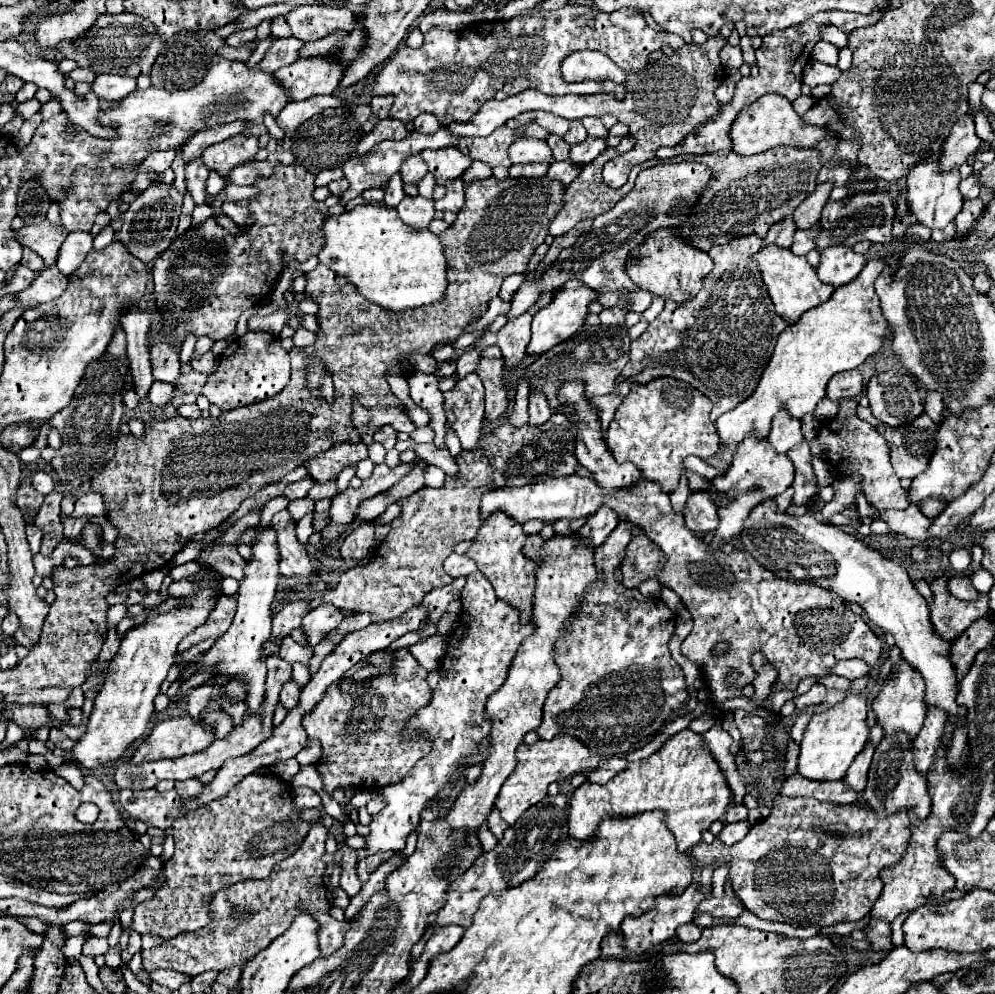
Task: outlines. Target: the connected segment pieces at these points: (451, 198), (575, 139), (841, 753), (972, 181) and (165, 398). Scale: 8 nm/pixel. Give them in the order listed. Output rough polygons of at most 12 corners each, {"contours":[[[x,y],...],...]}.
{"contours":[[[461,179],[445,183],[445,197],[435,201],[435,209],[453,211],[465,203]],[[581,121],[571,125],[571,133],[565,133],[569,145],[583,143],[587,131]],[[867,699],[813,715],[797,773],[841,781],[863,751]],[[973,175],[963,179],[963,199],[979,197],[979,181]],[[153,381],[149,401],[167,405],[173,399],[171,383]]]}

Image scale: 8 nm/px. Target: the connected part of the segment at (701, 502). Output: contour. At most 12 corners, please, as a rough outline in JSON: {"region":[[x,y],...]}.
{"region":[[709,491],[689,495],[685,525],[709,533],[719,525]]}

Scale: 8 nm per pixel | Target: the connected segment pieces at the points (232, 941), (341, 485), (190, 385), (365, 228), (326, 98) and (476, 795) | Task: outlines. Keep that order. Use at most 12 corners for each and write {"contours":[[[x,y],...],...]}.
{"contours":[[[327,827],[267,879],[213,895],[209,925],[141,951],[145,973],[243,967],[309,913],[321,957],[349,925],[329,915]],[[355,467],[345,468],[338,476],[337,490],[343,492],[355,476]],[[191,371],[181,375],[177,387],[185,393],[201,395],[207,377]],[[395,209],[325,217],[319,263],[401,313],[445,293],[443,247]],[[331,95],[289,103],[277,117],[283,143],[303,121],[343,103]],[[553,535],[537,563],[535,633],[487,705],[489,751],[445,823],[479,833],[515,749],[559,681],[551,649],[597,577],[593,545]]]}

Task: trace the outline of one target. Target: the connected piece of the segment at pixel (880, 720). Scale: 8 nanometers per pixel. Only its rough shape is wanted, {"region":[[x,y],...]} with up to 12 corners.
{"region":[[899,661],[871,709],[883,735],[915,739],[923,681]]}

